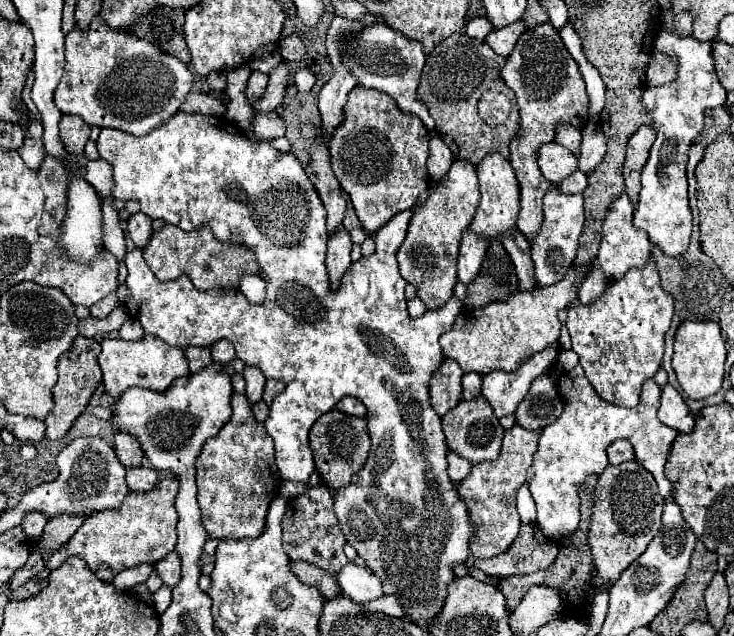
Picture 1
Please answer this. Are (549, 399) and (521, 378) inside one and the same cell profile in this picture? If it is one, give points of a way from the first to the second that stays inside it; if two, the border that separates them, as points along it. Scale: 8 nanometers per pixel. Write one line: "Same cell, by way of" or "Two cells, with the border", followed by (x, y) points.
Two cells, with the border (515, 414), (518, 405), (522, 404), (522, 401), (525, 400), (526, 395), (529, 393), (533, 382), (544, 373), (554, 369)

